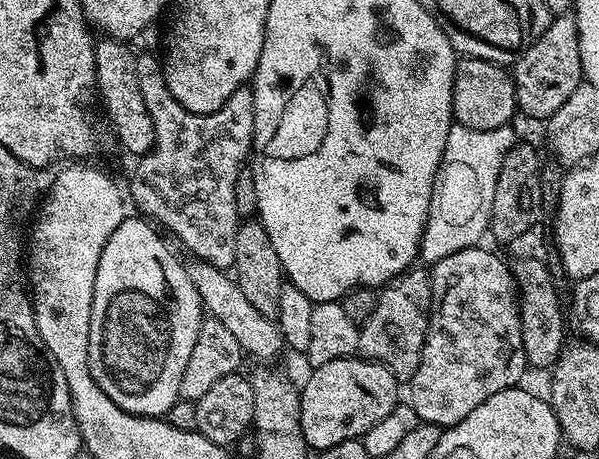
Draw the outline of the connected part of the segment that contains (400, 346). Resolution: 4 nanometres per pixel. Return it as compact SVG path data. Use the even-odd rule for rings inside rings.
M412 267L378 290L376 309L359 331L358 356L384 365L395 376L396 381L410 382L421 363L427 320L430 317L431 278L426 268Z

